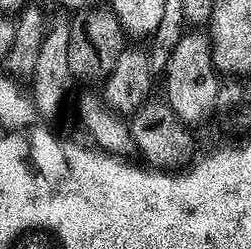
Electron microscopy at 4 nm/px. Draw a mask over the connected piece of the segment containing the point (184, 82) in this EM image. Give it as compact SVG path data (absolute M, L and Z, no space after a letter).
M185 31L165 62L163 74L165 74L164 100L168 101L175 115L179 115L179 119L184 121L186 126L194 127L193 125L207 120L209 116L214 116L217 108L217 92L221 90L222 82L213 65L213 43L208 32Z

